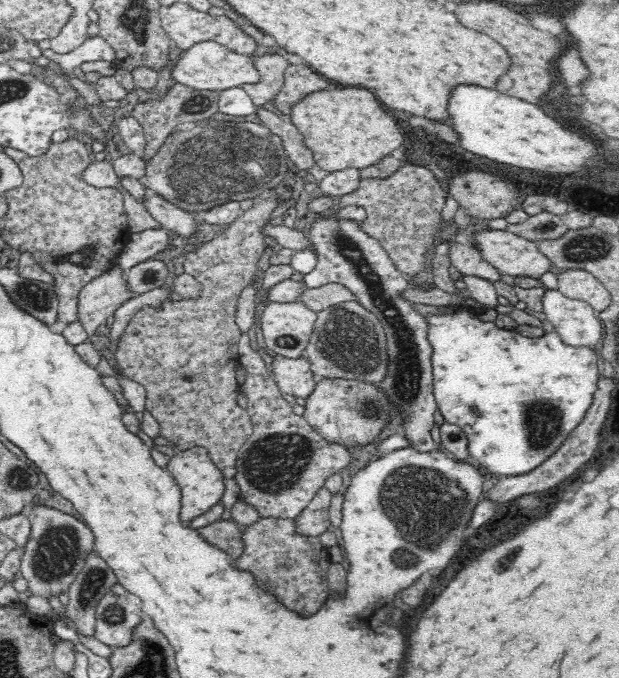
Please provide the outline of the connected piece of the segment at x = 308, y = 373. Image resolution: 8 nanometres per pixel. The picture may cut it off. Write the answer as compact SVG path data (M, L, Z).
M275 355L271 362L272 374L280 392L290 399L298 396L308 399L313 394L316 382L311 369L311 362L305 358L288 358Z

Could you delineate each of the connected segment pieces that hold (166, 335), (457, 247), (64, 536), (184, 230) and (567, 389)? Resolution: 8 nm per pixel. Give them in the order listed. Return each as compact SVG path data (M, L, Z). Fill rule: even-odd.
M276 196L259 200L252 208L243 211L223 233L186 254L183 268L199 282L199 298L175 297L166 300L160 307L145 304L130 318L130 322L118 336L113 351L117 363L124 370L124 375L145 388L146 409L161 425L161 436L177 446L175 451L186 451L198 446L210 450L210 458L221 469L225 478L235 476L238 454L253 434L253 424L246 409L236 404L240 388L220 388L218 376L230 374L235 378L235 368L240 364L238 343L242 332L237 325L237 302L241 292L250 284L258 270L260 256L266 248L263 228L270 224L270 216L276 204Z
M466 241L451 243L448 254L451 266L456 267L462 276L477 276L491 283L500 280L501 272L486 262L475 246Z
M38 505L27 517L31 523L30 536L21 560L22 577L28 580L28 590L34 596L50 596L68 592L70 585L85 567L89 556L95 554L95 536L90 526L56 508Z
M160 195L144 196L140 201L166 232L176 232L184 238L190 238L196 232L194 216Z
M468 312L460 313L438 313L426 315L429 324L429 341L433 345L432 364L434 366L434 397L436 397L437 409L445 420L460 426L466 435L468 435L469 456L476 463L487 468L492 474L498 474L500 477L514 476L524 474L534 470L536 466L540 466L546 458L550 458L562 444L562 440L566 440L568 432L572 432L584 418L586 410L590 408L594 398L594 394L598 391L598 382L601 380L600 372L598 372L598 351L592 351L588 347L568 347L562 343L562 339L558 333L544 333L542 336L528 338L522 336L516 330L499 328L492 321L482 321L476 315Z

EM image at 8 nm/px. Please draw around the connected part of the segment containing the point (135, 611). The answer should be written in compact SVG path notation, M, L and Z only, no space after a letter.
M117 582L97 606L95 637L111 648L128 646L143 615L140 598Z

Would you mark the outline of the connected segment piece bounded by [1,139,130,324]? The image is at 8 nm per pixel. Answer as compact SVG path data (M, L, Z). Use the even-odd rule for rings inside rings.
M76 139L59 143L52 142L48 150L40 156L30 156L10 147L2 150L16 161L23 174L23 183L4 194L7 198L8 212L3 216L1 223L4 228L3 232L6 232L6 242L22 253L29 252L34 256L34 260L37 260L41 267L55 278L54 291L59 302L57 316L66 324L76 322L79 320L78 303L82 288L94 278L104 274L102 270L108 270L108 266L112 265L112 260L118 256L120 246L124 246L120 239L130 234L124 202L126 192L118 186L96 188L82 179L82 172L91 162L90 154L86 145ZM94 236L102 238L102 246L110 244L110 254L114 256L96 256L100 248L82 248L82 246L98 246L100 242L94 242L94 240L92 244L90 240L86 240L88 244L82 244L84 242L82 238L94 238Z

